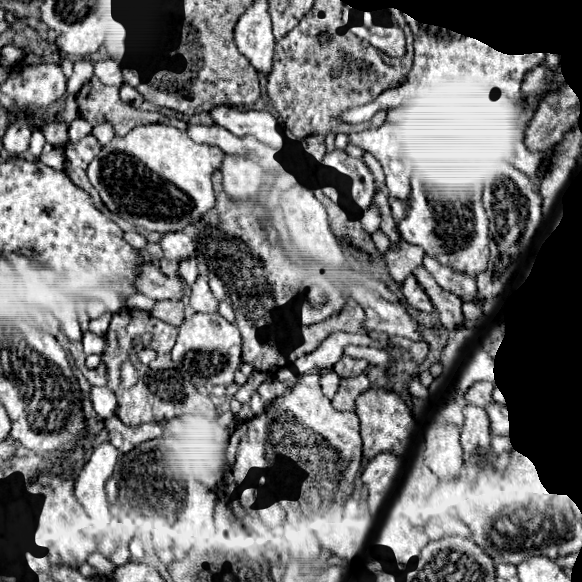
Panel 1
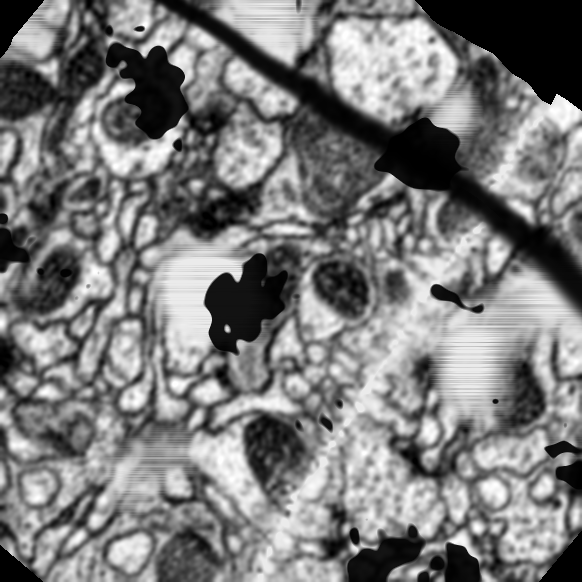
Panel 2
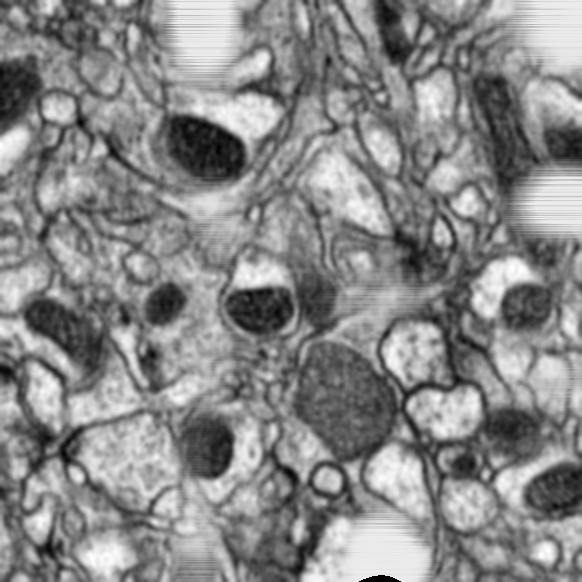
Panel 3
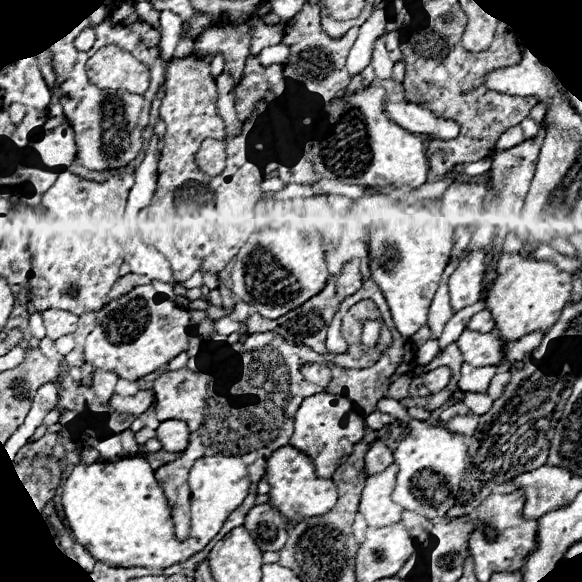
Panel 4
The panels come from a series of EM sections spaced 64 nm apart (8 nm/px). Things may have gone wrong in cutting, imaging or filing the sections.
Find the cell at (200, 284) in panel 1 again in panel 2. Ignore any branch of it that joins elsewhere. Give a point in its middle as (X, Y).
(315, 352)

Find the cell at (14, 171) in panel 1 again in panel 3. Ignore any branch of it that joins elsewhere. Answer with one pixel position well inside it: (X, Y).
(63, 184)

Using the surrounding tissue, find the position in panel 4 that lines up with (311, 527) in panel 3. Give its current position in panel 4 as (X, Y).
(124, 449)

